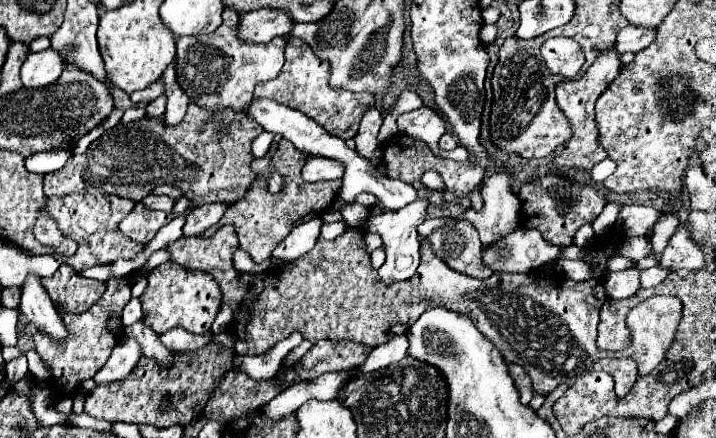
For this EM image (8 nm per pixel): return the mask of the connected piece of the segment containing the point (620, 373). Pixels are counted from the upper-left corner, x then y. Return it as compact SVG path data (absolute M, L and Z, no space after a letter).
M602 358L592 368L606 370L608 374L612 374L616 382L616 394L620 398L622 394L628 394L630 386L634 386L636 376L638 376L638 366L632 358Z

